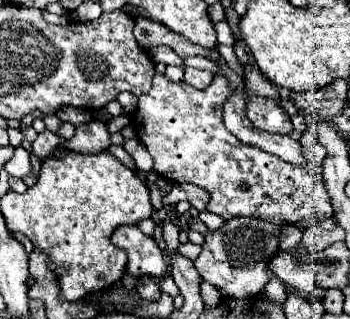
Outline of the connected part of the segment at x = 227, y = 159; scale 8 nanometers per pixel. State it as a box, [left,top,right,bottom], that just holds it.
[132,73,334,225]

